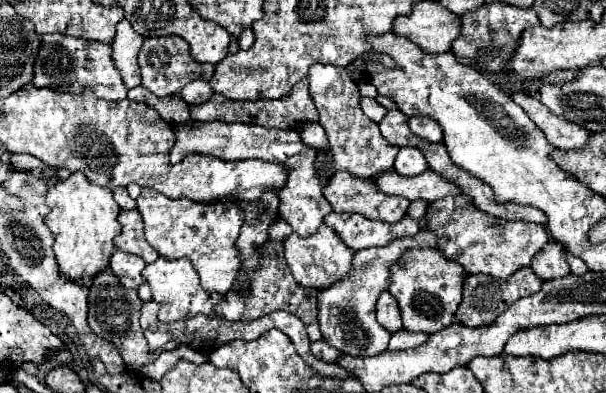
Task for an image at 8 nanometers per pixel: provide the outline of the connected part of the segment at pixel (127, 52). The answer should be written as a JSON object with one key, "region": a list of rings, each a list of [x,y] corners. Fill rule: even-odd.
{"region":[[[127,19],[119,21],[111,49],[113,49],[115,67],[119,69],[121,79],[127,89],[141,85],[141,69],[137,63],[137,53],[141,45],[143,45],[143,37],[137,31],[133,31],[129,21]]]}

